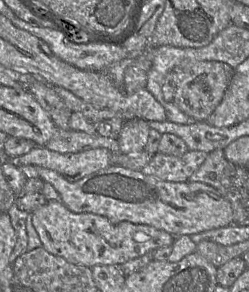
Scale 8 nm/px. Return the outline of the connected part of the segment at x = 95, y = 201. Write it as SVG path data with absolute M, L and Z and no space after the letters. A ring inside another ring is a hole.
M111 165L90 174L79 181L70 182L54 170L35 166L39 177L50 183L59 193L62 203L73 213L94 213L104 216L113 224L123 221L153 226L179 237L198 234L212 229L229 226L233 223L233 210L230 202L215 188L201 182L169 182L143 174L123 166Z

